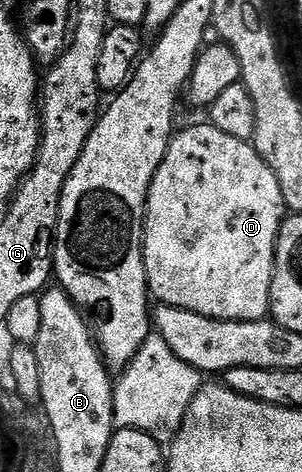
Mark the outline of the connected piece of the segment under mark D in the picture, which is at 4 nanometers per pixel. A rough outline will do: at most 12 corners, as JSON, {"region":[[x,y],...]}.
{"region":[[211,124],[150,184],[151,297],[263,323],[278,176]]}

